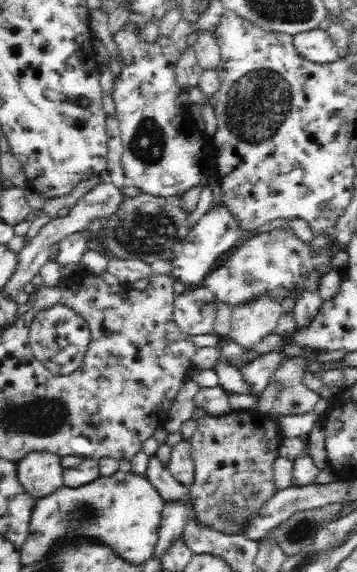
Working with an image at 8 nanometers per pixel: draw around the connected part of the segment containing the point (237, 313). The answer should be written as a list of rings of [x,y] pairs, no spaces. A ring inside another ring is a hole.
[[[266,296],[258,297],[251,303],[232,306],[228,338],[246,352],[250,351],[264,336],[275,334],[282,313],[280,302]]]

